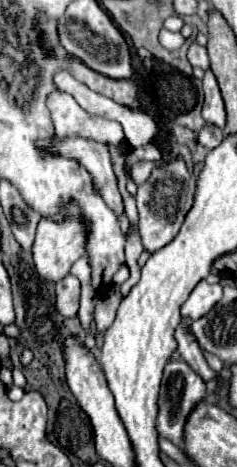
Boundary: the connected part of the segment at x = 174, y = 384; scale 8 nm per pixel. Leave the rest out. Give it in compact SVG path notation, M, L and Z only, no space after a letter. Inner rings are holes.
M169 360L159 392L159 434L181 446L185 420L199 400L203 400L203 380L191 372L191 366L185 360Z

